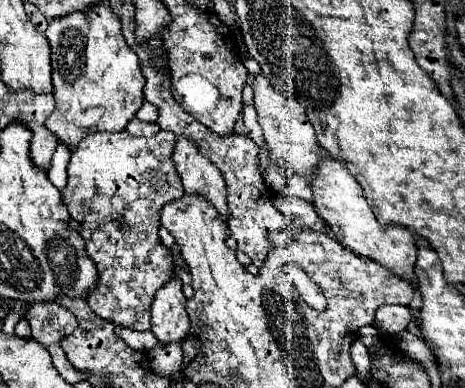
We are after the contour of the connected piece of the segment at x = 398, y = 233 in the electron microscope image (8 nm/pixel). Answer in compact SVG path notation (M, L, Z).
M323 156L321 166L315 170L309 186L313 190L313 202L315 202L317 214L327 222L327 226L335 234L335 240L339 240L341 246L349 248L351 252L355 252L359 256L379 262L381 266L385 266L389 272L393 272L401 280L407 280L409 284L417 286L417 276L415 276L417 236L403 226L385 226L383 228L377 222L365 196L361 194L357 180L349 174L347 168L343 168L341 162L337 162L335 158Z

